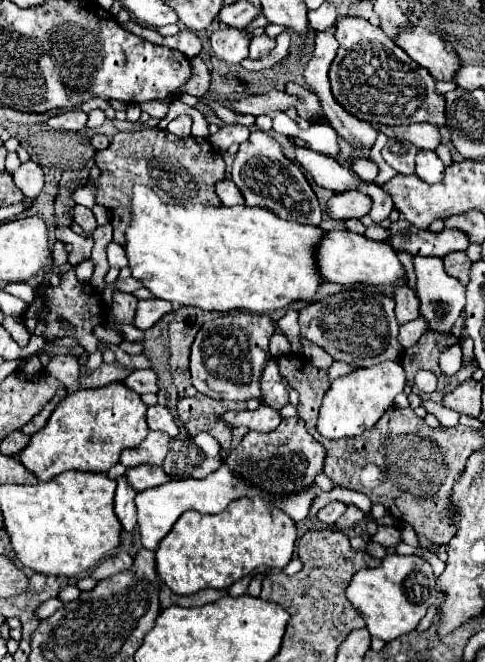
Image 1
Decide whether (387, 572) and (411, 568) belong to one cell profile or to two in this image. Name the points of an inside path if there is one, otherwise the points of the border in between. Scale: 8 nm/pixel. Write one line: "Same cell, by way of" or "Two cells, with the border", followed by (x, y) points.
Same cell, by way of (400, 574)

